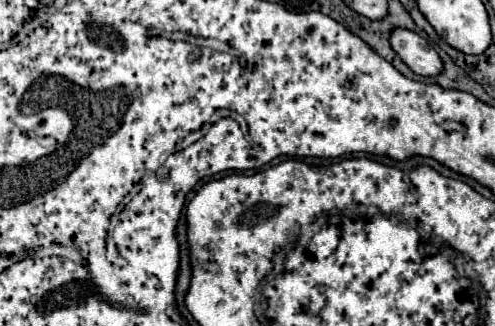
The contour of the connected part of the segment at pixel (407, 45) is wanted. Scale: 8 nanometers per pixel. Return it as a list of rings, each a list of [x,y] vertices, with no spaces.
[[[395,29],[395,33],[391,33],[391,47],[399,53],[403,63],[421,77],[435,77],[443,71],[443,61],[437,51],[417,33]]]

